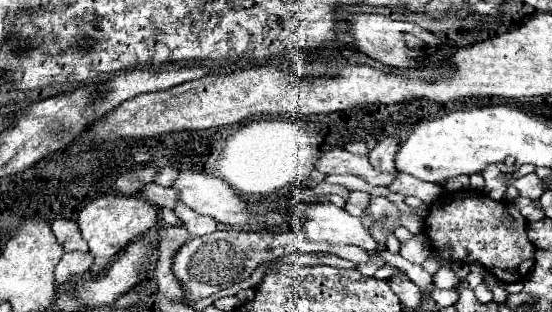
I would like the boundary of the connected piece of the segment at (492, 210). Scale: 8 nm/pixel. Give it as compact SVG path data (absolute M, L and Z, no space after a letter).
M478 190L444 194L432 202L424 218L424 234L434 250L448 246L452 250L452 262L478 262L500 282L524 280L534 266L534 246L530 246L526 236L526 218L514 204L496 202Z

